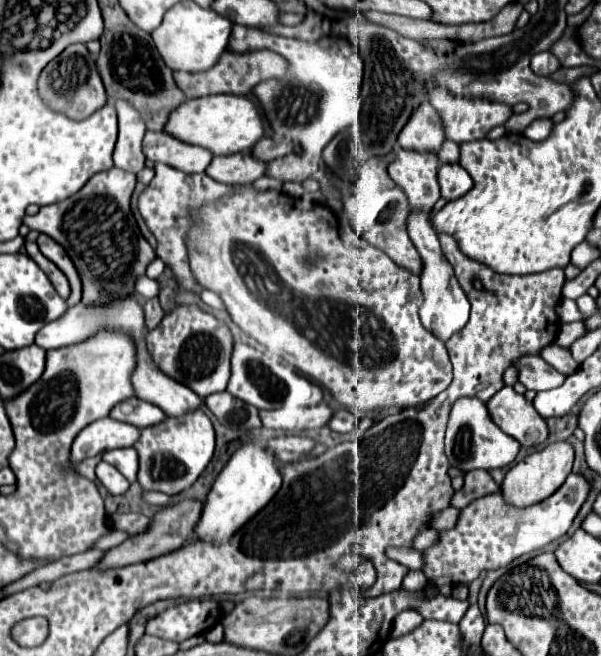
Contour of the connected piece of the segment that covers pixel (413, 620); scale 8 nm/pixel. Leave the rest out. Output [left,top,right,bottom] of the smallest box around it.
[391,609,423,635]

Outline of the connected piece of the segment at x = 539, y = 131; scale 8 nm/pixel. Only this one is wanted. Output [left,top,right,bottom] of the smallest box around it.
[525,119,555,141]

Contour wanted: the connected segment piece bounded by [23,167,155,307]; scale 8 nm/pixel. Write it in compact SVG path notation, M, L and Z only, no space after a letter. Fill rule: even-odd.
M109 169L97 173L71 199L41 207L37 215L25 215L23 223L31 229L55 239L75 263L83 283L83 305L107 307L135 293L135 283L145 275L147 265L155 259L155 249L141 235L131 213L131 195L135 189L135 173Z

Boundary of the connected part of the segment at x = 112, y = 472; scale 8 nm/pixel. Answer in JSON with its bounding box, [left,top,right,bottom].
[97,461,129,495]

